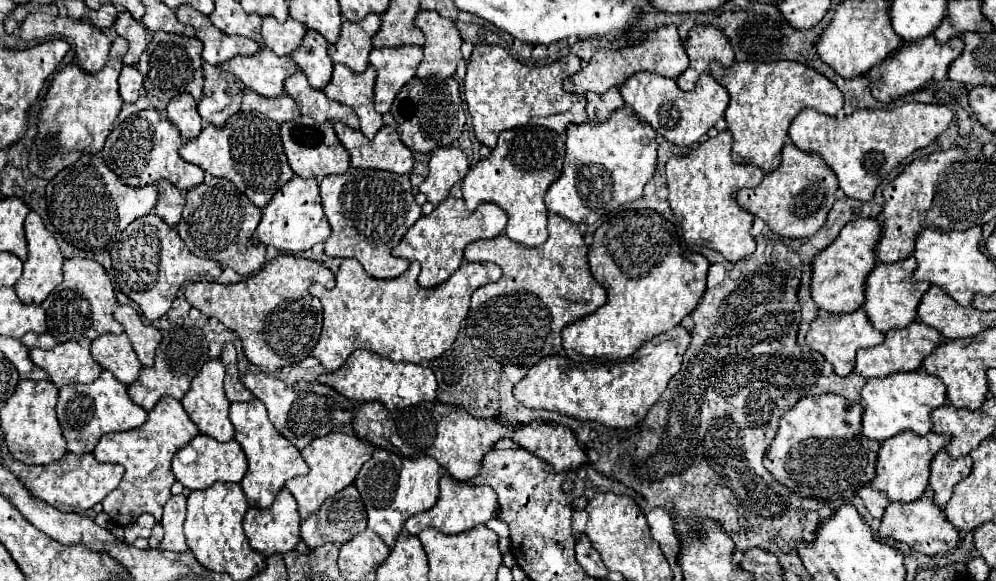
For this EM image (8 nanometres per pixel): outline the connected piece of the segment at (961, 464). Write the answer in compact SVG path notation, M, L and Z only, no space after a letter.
M939 451L931 461L929 487L935 491L935 503L943 509L953 495L953 487L971 473L971 457L951 459L945 451Z

